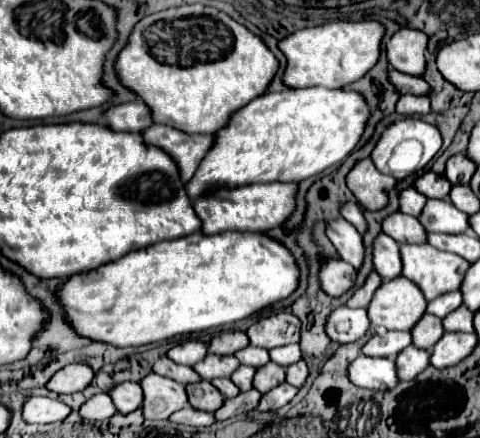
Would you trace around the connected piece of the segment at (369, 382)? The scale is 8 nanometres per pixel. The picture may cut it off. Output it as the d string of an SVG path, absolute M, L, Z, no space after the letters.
M363 354L349 364L347 376L355 386L371 390L387 390L399 382L395 376L395 362L387 358L367 358Z

